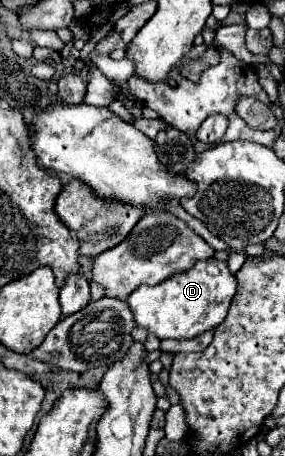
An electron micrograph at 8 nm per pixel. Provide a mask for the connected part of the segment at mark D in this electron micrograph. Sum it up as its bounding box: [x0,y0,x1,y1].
[129,258,237,339]

